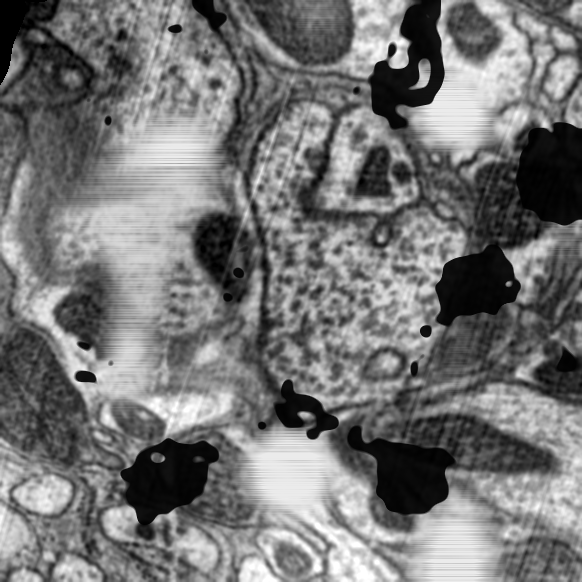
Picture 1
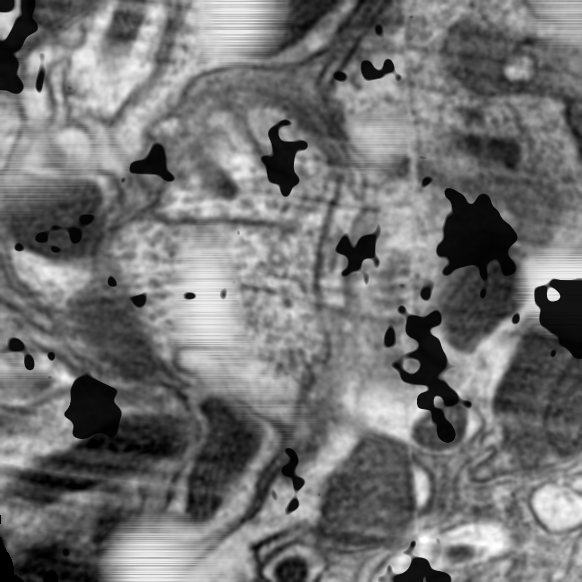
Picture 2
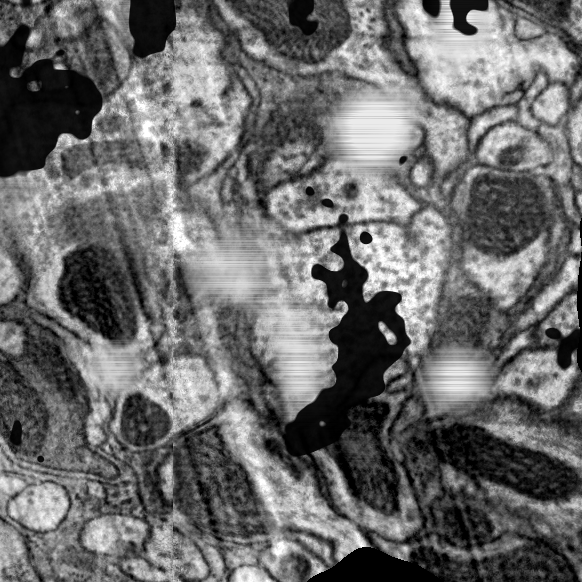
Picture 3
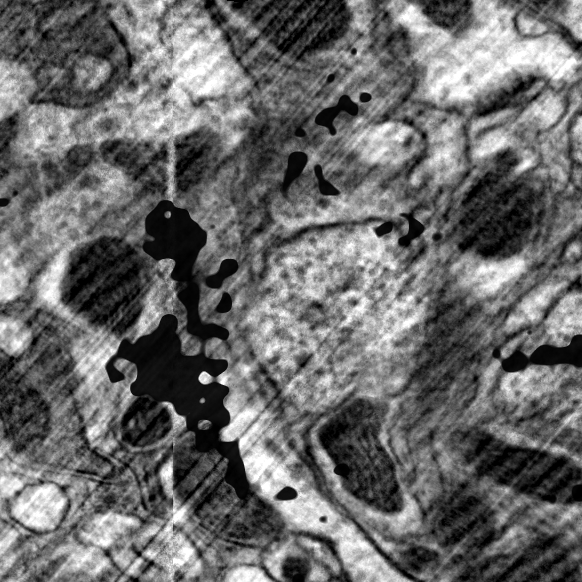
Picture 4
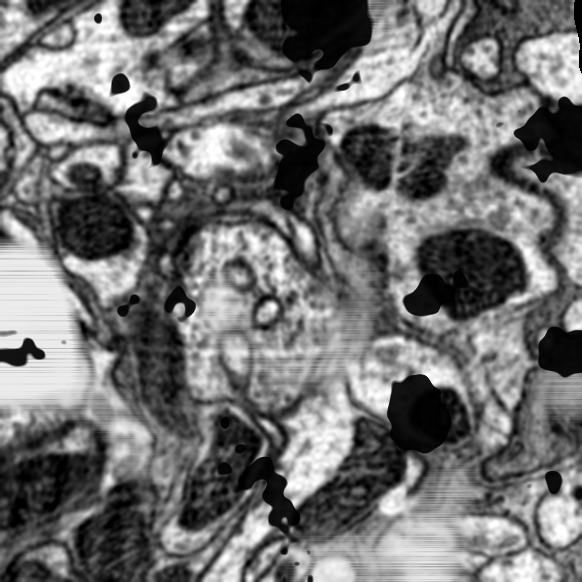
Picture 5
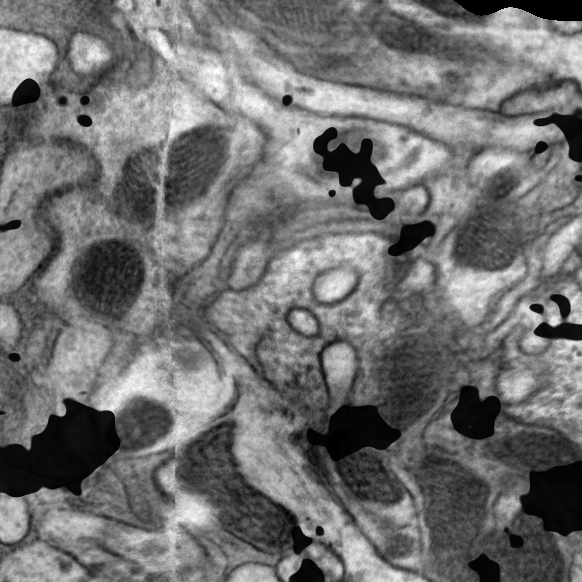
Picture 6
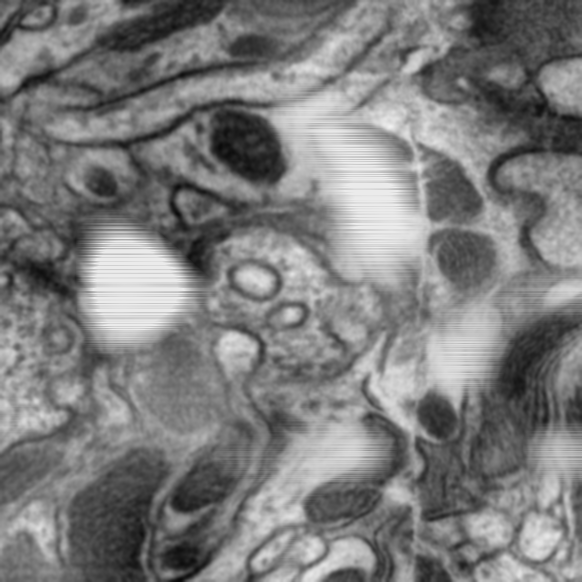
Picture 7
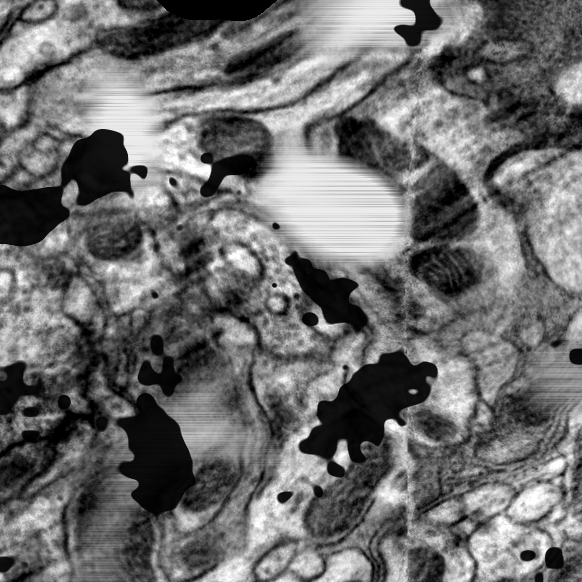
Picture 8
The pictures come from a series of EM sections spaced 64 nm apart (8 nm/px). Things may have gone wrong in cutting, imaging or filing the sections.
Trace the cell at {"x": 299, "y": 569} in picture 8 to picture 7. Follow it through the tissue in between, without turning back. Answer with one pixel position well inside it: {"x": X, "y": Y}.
{"x": 306, "y": 550}

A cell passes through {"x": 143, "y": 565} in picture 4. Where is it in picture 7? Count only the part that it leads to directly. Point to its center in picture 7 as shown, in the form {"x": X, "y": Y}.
{"x": 467, "y": 554}

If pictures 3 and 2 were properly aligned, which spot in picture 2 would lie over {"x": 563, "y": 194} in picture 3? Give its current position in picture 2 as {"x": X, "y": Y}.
{"x": 7, "y": 205}

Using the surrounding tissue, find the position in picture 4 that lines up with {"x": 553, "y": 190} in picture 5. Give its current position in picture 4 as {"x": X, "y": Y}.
{"x": 33, "y": 196}

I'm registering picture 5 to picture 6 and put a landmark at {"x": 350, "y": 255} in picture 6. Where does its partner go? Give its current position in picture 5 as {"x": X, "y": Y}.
{"x": 231, "y": 244}

